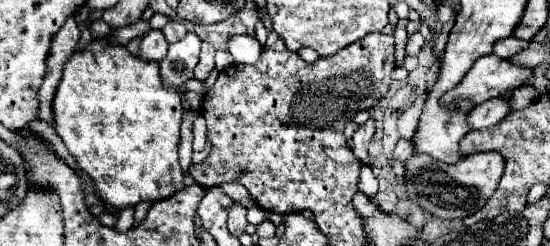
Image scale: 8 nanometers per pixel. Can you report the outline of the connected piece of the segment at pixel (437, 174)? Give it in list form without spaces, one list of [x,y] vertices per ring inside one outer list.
[[[487,151],[487,153],[473,153],[461,159],[461,163],[449,167],[447,163],[437,163],[429,159],[429,155],[413,155],[405,163],[405,187],[409,197],[423,207],[425,211],[433,213],[441,219],[465,219],[477,213],[487,199],[495,193],[499,179],[503,175],[505,161],[501,153]]]

